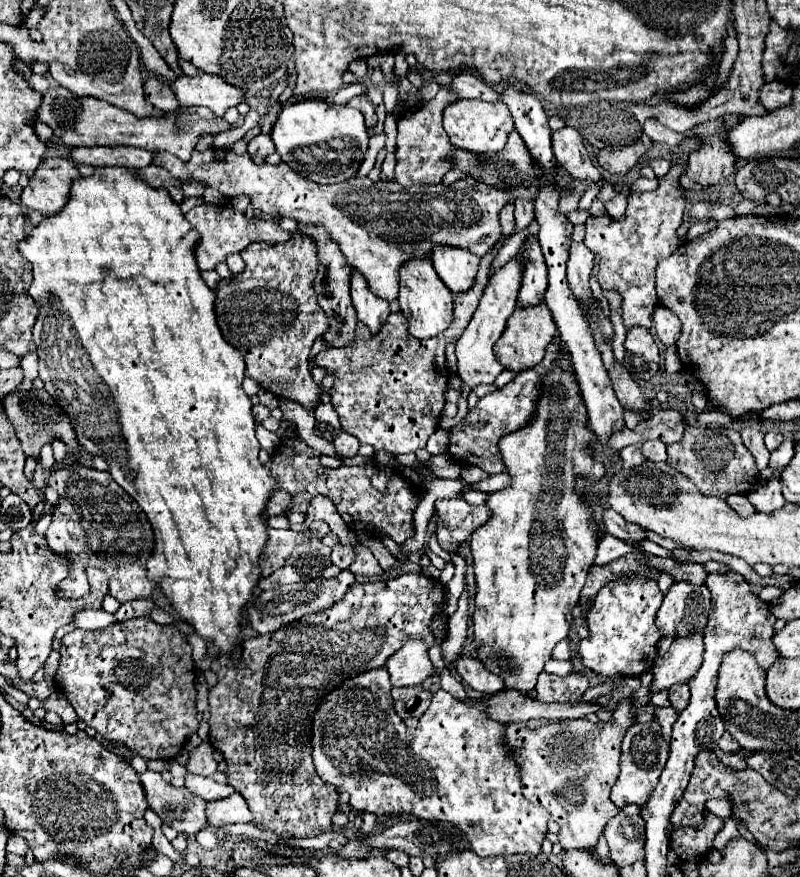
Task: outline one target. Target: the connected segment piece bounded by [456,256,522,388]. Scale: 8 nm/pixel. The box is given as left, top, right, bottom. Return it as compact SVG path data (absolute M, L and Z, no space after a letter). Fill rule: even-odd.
M520 256L512 258L504 268L496 270L496 274L492 276L490 284L486 286L482 298L480 298L480 306L474 312L468 328L464 330L464 334L458 338L456 342L456 356L458 356L458 376L462 380L464 386L474 388L478 384L494 384L496 376L504 370L502 364L496 360L494 354L494 344L496 340L502 336L504 328L506 328L506 320L510 318L510 314L516 308L516 296L518 296L518 286L522 280L522 266L520 266Z

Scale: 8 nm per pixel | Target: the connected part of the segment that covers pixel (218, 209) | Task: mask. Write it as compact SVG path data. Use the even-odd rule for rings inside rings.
M202 202L200 206L194 206L188 214L186 220L202 234L200 244L196 246L196 262L200 266L200 270L214 270L220 262L226 262L228 254L234 252L242 252L248 244L252 242L286 242L290 240L290 232L284 232L278 222L274 220L264 220L264 218L256 218L248 220L244 216L244 212L238 212L226 204L208 204Z

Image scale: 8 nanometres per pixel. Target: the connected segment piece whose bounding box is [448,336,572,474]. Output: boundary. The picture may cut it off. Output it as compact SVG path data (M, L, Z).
M556 336L556 340L550 344L548 354L546 354L546 358L544 358L544 362L540 366L534 366L530 370L520 372L504 388L500 388L500 390L496 390L496 392L480 398L474 408L468 408L466 418L458 426L454 426L454 428L448 430L448 440L450 440L448 454L450 454L450 458L456 464L460 464L460 466L478 466L478 468L482 468L488 474L500 474L500 472L504 472L502 460L498 458L496 444L498 444L498 440L502 436L506 436L506 434L522 428L532 418L532 414L536 410L536 404L538 404L538 396L540 396L540 384L538 384L540 374L544 376L544 372L546 372L546 368L550 368L552 360L560 360L560 364L566 366L566 368L572 366L570 356L566 356L558 348L558 344L560 344L560 338Z

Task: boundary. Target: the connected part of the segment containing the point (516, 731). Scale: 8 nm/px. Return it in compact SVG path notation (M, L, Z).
M626 698L618 702L614 710L614 722L590 722L590 720L546 720L546 718L534 718L528 722L510 722L506 724L506 732L502 736L502 742L512 752L514 762L518 764L520 782L524 788L524 796L530 802L540 802L550 814L552 820L560 826L560 844L562 848L584 848L584 846L596 846L598 836L604 832L606 822L620 812L620 808L610 800L610 790L620 774L620 742L626 734L626 730L632 724L632 714L636 708L632 706L632 700Z

